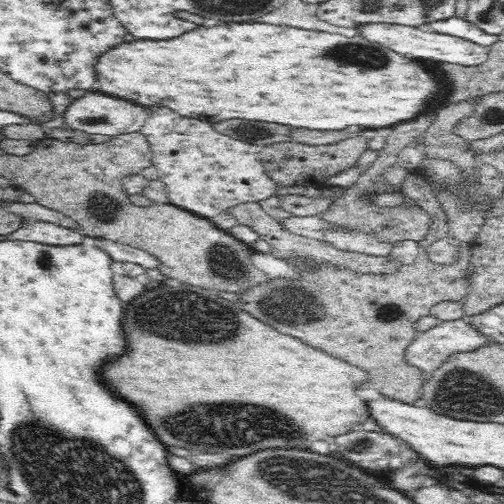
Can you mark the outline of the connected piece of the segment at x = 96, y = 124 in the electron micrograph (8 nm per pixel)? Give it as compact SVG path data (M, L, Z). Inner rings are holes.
M86 91L84 96L70 100L70 104L59 116L63 128L80 130L84 134L107 134L113 137L124 133L139 132L146 120L144 116L149 116L149 114L144 114L142 108L136 108L128 102L116 100L104 93Z

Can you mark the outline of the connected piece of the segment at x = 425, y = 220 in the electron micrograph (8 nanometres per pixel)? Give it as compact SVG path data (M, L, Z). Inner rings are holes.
M374 166L360 175L358 182L350 188L345 188L340 198L334 200L328 210L320 213L323 219L332 226L342 226L342 228L358 228L366 232L376 232L382 242L403 242L413 241L419 243L425 239L429 233L429 226L432 223L427 211L417 206L413 200L402 192L402 188L387 182L383 176L380 176L382 170L376 170ZM384 194L392 194L400 199L400 204L396 206L382 206L375 202L377 197L384 197Z

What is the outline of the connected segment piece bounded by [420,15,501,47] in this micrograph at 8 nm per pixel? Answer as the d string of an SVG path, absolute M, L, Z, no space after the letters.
M450 15L443 19L430 19L422 22L422 26L426 31L434 32L436 34L445 34L473 42L480 46L490 46L490 44L501 39L500 36L486 34L477 25L468 22L465 18L458 17L458 15Z

